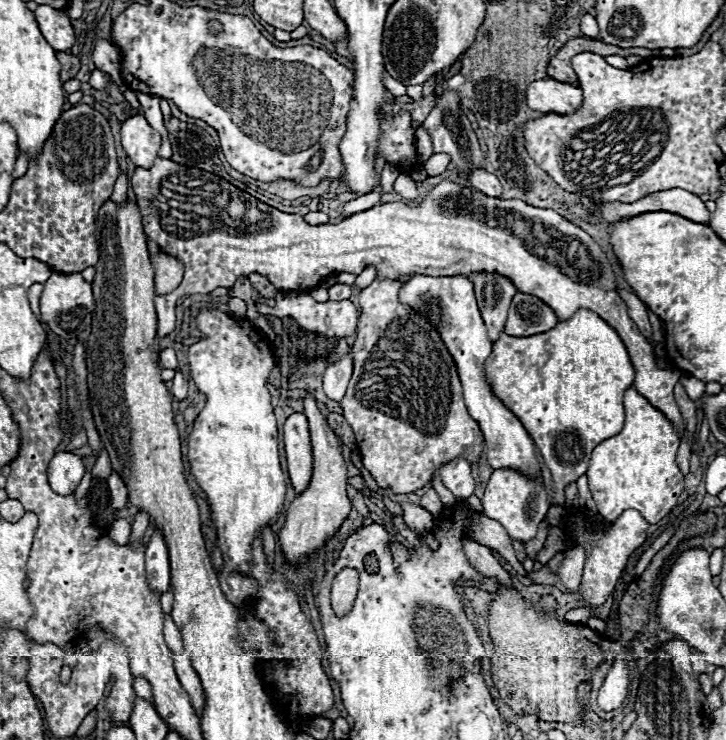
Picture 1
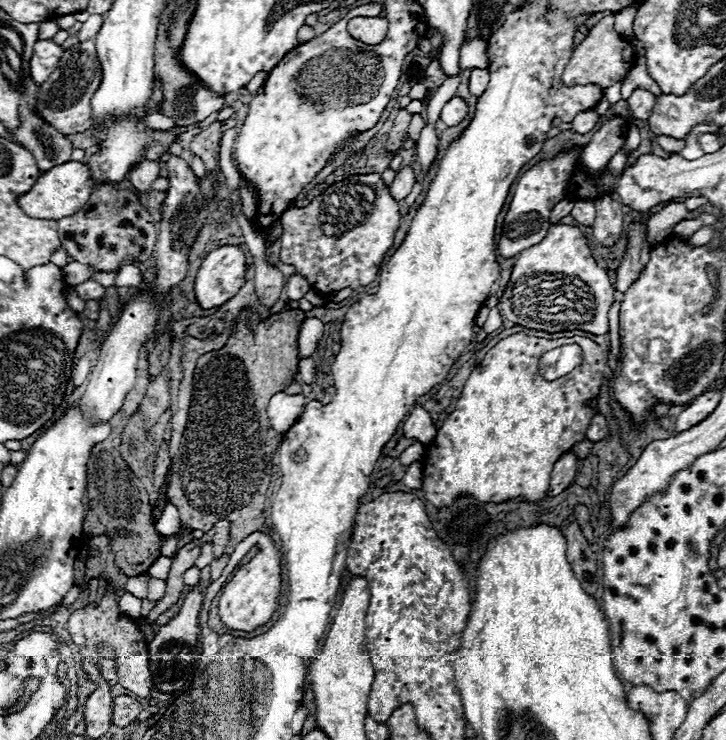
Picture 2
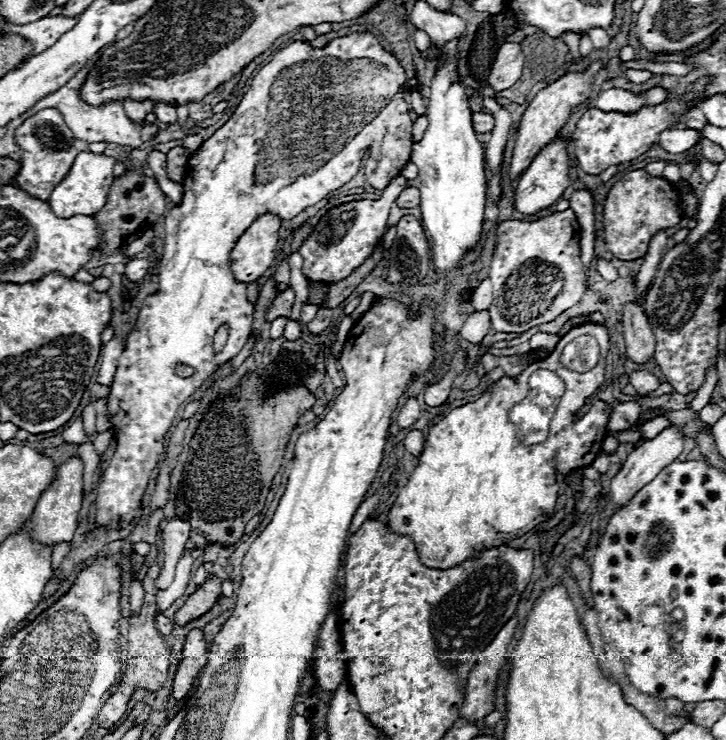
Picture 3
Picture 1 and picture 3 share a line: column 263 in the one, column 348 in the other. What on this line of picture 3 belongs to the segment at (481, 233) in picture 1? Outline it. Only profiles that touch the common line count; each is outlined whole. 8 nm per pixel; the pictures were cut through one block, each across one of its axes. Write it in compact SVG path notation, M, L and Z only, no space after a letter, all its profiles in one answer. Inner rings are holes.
M399 175L383 190L380 200L354 200L330 208L314 226L312 234L298 248L304 258L304 276L316 282L338 282L346 278L352 270L356 270L360 264L364 264L364 260L372 256L374 248L386 234L390 206L404 188L406 179Z

